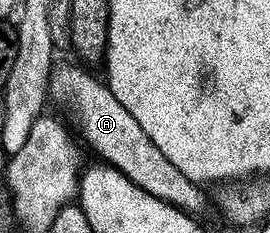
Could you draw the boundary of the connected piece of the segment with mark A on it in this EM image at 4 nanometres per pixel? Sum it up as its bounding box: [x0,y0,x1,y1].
[48,65,206,215]

